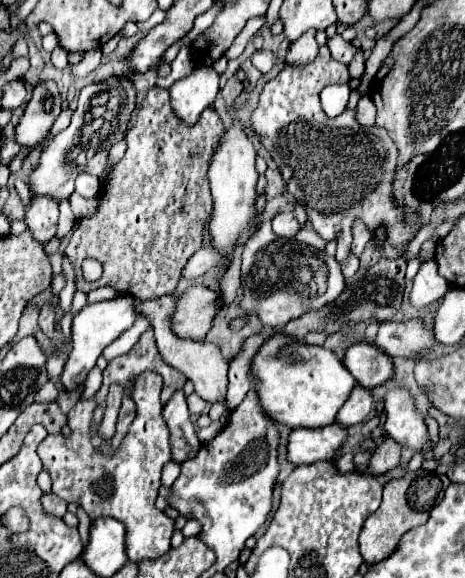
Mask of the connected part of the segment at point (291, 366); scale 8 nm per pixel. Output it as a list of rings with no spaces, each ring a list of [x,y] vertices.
[[[274,330],[274,334],[260,346],[252,358],[250,374],[260,398],[262,412],[280,424],[290,428],[322,428],[336,420],[338,410],[348,400],[352,386],[356,384],[344,364],[326,348],[310,346],[304,342],[290,342],[288,334]]]

